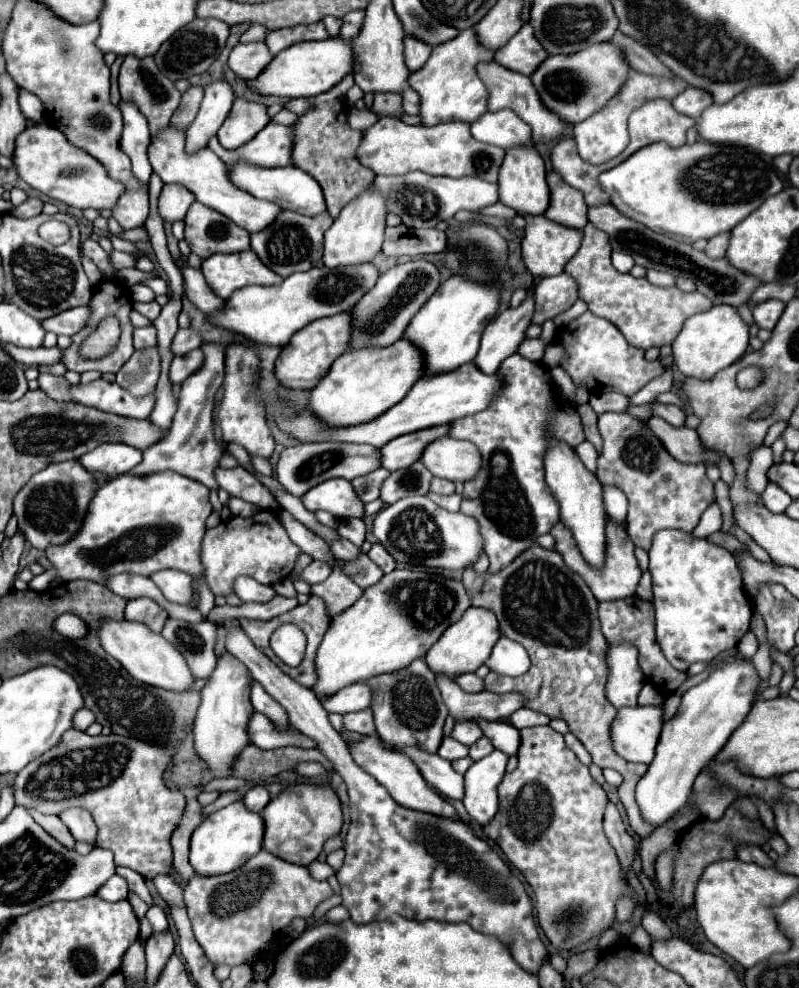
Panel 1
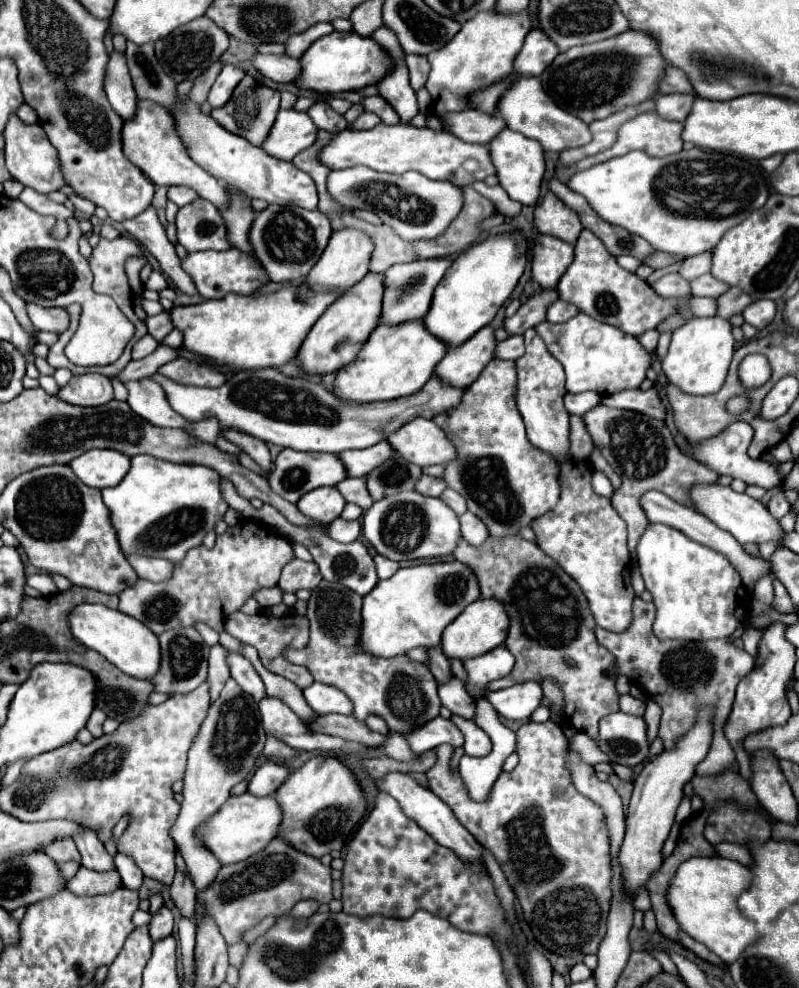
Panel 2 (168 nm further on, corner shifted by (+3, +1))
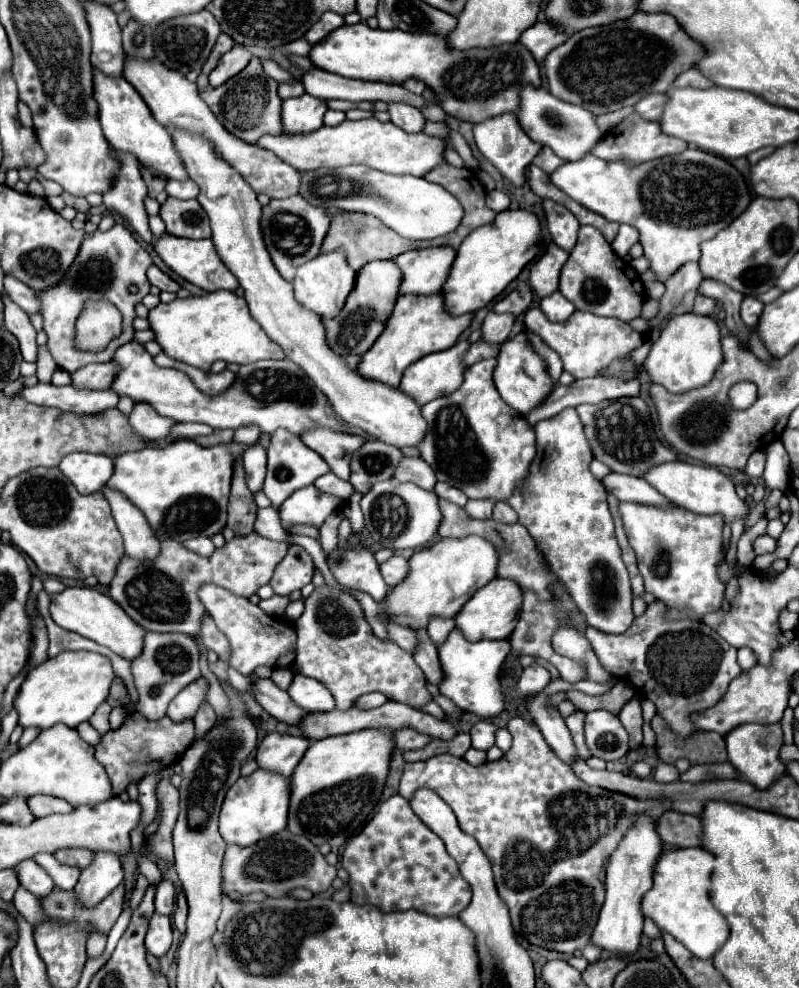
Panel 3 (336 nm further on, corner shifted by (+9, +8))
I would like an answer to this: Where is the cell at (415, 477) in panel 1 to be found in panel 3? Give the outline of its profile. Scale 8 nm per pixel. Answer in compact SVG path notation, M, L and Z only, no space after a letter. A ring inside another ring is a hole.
M365 442L351 454L351 484L357 492L365 494L375 482L393 478L395 464L401 460L401 452L385 442Z

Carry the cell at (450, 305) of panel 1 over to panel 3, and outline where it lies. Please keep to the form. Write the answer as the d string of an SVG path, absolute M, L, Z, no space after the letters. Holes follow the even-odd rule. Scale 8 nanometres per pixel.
M521 208L503 210L497 214L497 224L485 224L475 228L459 246L451 274L443 286L445 308L453 316L461 316L487 306L537 256L539 236L539 218L531 210Z

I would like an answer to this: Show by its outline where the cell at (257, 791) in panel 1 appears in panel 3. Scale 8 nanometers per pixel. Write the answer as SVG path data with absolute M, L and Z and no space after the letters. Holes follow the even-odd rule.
M267 734L257 748L259 768L267 768L271 772L279 772L283 776L291 776L303 754L307 752L311 740L291 734Z

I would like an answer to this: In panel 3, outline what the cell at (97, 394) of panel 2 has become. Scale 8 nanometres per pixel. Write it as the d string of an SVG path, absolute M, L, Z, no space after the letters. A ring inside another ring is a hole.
M37 382L35 386L23 386L17 392L19 398L39 404L39 406L53 406L63 412L73 412L79 416L93 416L101 414L109 408L117 408L119 398L115 398L115 392L103 390L103 392L79 392L73 384L69 386L53 386Z

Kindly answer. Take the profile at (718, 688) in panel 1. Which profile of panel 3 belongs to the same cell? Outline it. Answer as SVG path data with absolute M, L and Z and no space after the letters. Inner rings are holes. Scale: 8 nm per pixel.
M641 816L625 834L625 840L621 840L617 852L613 852L611 862L607 866L605 904L599 912L599 920L591 934L591 944L599 946L605 954L619 956L619 958L631 958L637 954L641 934L643 934L643 916L639 912L639 898L643 898L643 894L653 884L651 872L661 850L663 850L661 838L655 832L655 820Z

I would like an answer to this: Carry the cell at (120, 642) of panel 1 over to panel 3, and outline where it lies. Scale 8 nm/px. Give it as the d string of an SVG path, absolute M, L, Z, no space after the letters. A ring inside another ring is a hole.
M89 586L65 588L63 592L51 596L49 614L57 626L77 632L101 646L107 646L121 658L133 660L135 656L139 656L139 652L143 648L145 630L139 628L139 624L135 624L111 596L101 594L95 588L89 588Z

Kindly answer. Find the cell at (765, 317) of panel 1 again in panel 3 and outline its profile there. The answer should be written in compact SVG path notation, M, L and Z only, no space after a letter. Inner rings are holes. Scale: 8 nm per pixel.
M745 296L743 304L741 304L741 318L749 328L757 326L757 320L763 312L763 304L759 300L755 300L753 296Z

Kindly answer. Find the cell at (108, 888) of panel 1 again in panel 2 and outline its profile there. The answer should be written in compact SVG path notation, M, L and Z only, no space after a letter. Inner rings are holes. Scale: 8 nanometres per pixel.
M81 867L77 871L77 875L73 879L67 881L67 889L75 895L87 895L87 897L95 897L95 895L107 895L113 893L115 889L121 887L121 879L117 871L89 871L85 867Z

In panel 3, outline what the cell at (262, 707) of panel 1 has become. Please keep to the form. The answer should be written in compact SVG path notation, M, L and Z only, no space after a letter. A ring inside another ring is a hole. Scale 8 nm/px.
M205 614L203 620L201 620L199 638L203 640L203 644L205 644L207 648L215 650L221 660L227 662L227 638L223 636L223 632L219 632L219 628L215 626L215 622L211 620L209 614Z

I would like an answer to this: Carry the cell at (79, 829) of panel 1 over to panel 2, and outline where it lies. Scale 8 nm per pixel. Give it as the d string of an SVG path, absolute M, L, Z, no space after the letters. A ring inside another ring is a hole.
M83 829L73 835L73 841L81 853L81 865L87 869L95 871L111 871L113 867L113 857L105 851L101 841L97 839L97 833L91 829Z

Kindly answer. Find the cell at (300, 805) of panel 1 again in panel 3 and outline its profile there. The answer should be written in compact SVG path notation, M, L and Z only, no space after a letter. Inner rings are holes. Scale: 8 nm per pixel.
M367 728L311 742L307 754L301 758L291 776L291 806L287 830L307 836L315 846L321 846L325 842L331 846L343 846L347 838L359 834L379 806L383 786L389 774L391 754L395 748L391 736L393 732L395 732L393 728Z

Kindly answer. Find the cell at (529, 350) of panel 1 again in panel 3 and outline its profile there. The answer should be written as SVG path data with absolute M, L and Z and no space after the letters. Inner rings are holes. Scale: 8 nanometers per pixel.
M479 340L479 342L475 342L475 344L471 344L471 346L467 348L467 352L463 354L463 364L465 364L465 366L471 366L471 364L475 364L475 362L479 362L479 360L495 358L495 356L497 356L497 350L499 350L497 344L487 344L487 342Z

